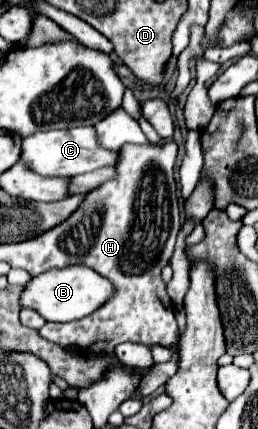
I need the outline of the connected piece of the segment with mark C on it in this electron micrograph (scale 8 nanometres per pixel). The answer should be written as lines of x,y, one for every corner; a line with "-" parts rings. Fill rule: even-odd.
93,126
37,132
33,136
23,138
21,148
21,160
43,176
77,176
103,166
115,166
119,160
119,152
111,152
99,144

